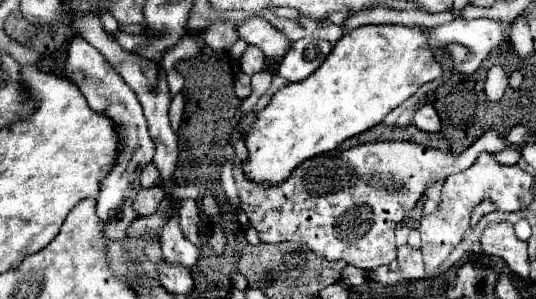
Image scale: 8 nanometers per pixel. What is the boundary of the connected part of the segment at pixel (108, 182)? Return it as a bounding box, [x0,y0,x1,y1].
[65,36,155,240]

